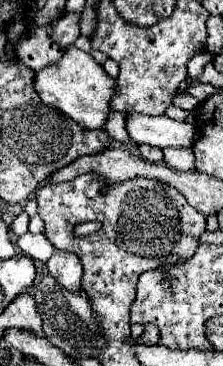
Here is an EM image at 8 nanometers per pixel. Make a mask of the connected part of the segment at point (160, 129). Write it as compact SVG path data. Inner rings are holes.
M129 115L125 117L125 129L133 143L151 145L151 147L193 147L197 141L197 129L193 123L175 121L165 115Z

